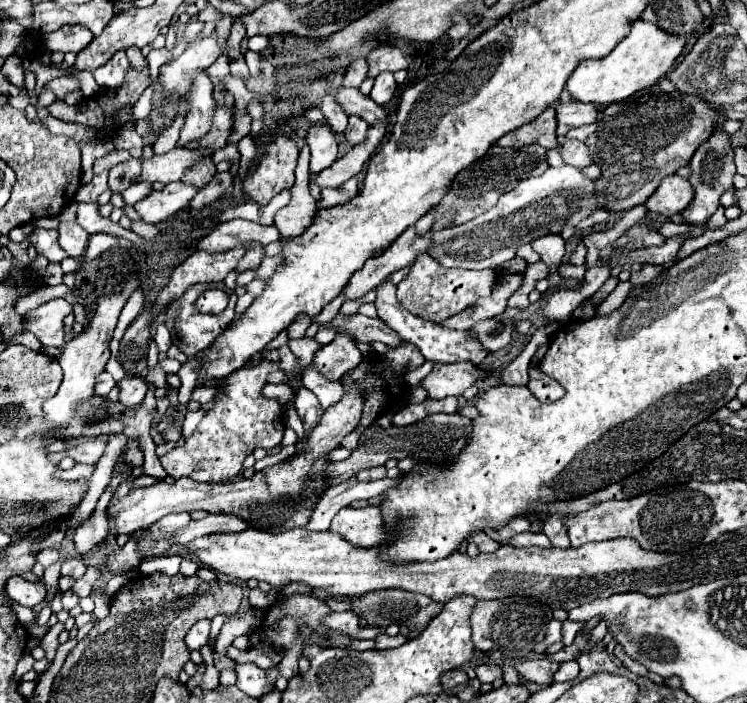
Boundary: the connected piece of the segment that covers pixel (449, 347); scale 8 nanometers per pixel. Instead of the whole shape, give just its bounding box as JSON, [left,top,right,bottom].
[375,279,489,365]

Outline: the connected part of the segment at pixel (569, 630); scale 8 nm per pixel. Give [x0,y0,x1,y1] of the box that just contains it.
[561,621,583,645]

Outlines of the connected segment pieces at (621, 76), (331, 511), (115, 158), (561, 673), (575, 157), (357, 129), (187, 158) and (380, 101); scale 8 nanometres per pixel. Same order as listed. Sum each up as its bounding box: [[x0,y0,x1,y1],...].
[[567,19,687,107],[307,477,399,531],[93,149,131,175],[555,661,579,681],[561,139,593,167],[345,115,367,145],[137,147,203,183],[371,73,397,105]]

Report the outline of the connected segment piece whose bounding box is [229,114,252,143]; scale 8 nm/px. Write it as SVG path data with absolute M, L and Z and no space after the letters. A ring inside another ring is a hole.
M249 114L244 115L240 120L235 122L237 122L237 129L231 133L229 143L239 143L241 139L251 132L252 118Z

